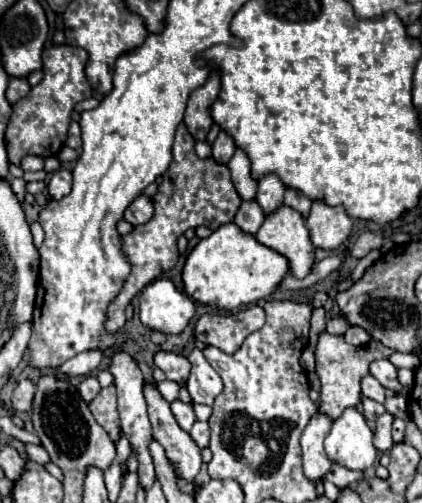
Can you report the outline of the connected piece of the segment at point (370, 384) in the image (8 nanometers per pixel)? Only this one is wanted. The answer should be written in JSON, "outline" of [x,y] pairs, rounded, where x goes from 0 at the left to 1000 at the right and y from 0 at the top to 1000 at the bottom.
{"outline":[[[863,748],[858,759],[853,759],[853,771],[858,771],[858,787],[882,791],[891,799],[910,799],[910,791],[915,791],[905,763],[891,751],[882,751],[882,748]]]}

